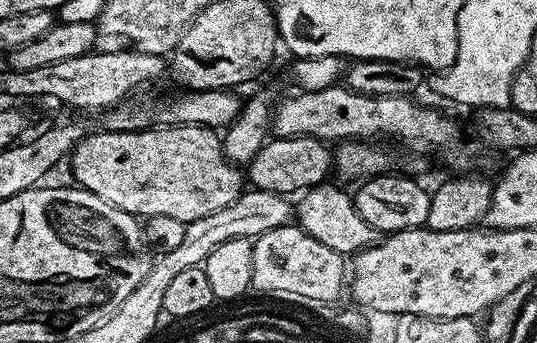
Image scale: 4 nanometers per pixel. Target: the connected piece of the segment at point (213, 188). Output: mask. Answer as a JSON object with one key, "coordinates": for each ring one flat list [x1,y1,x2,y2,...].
{"coordinates":[[152,125,142,131,98,130,84,134,71,151,74,182,130,215,164,215,189,224,225,209,245,190,244,172,226,159,222,138,210,127]]}

